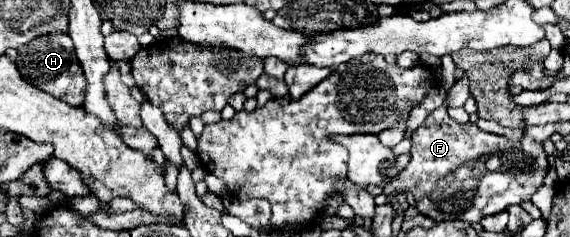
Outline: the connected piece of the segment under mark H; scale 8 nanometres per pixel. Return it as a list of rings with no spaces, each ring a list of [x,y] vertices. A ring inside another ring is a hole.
[[[49,34],[43,38],[37,38],[33,44],[23,46],[17,50],[17,66],[23,78],[31,82],[33,86],[39,86],[41,90],[49,92],[51,96],[71,104],[71,106],[81,106],[83,104],[83,88],[85,88],[85,78],[83,70],[75,58],[75,48],[71,44],[71,38],[65,34]]]

